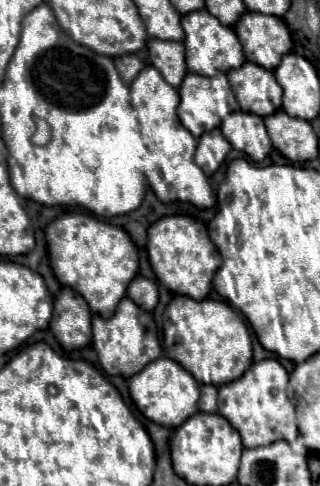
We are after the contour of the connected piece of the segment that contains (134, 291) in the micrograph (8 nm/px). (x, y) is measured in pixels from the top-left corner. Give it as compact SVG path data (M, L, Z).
M138 274L132 280L132 284L128 286L128 296L132 296L132 300L136 300L136 304L140 304L140 308L154 310L154 306L158 302L158 288L152 280Z

